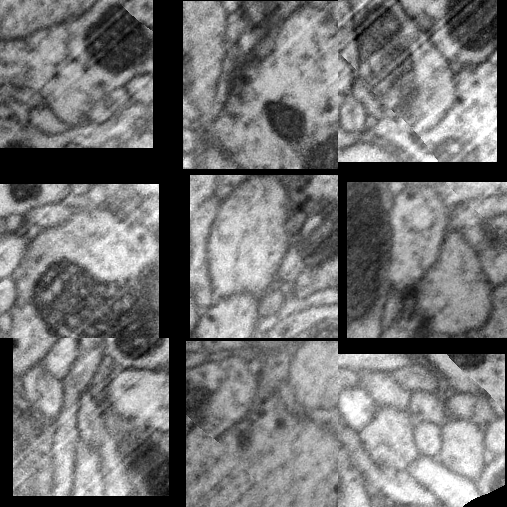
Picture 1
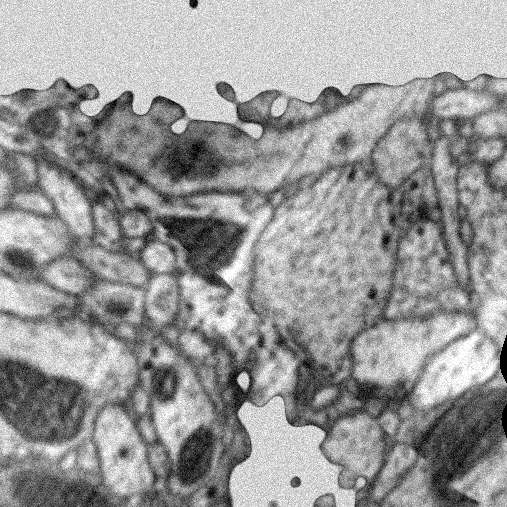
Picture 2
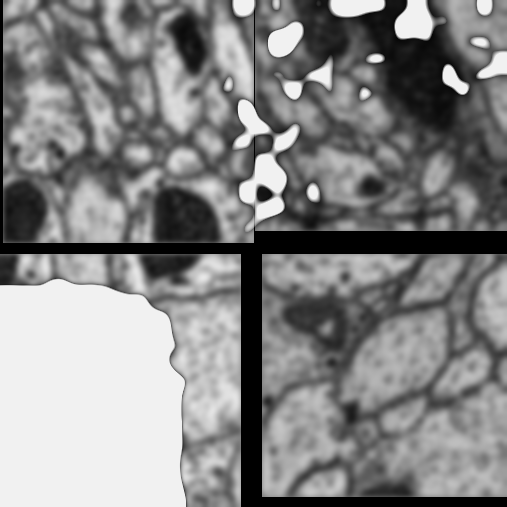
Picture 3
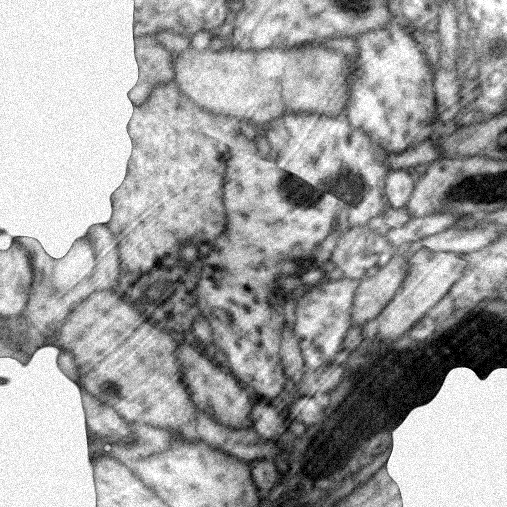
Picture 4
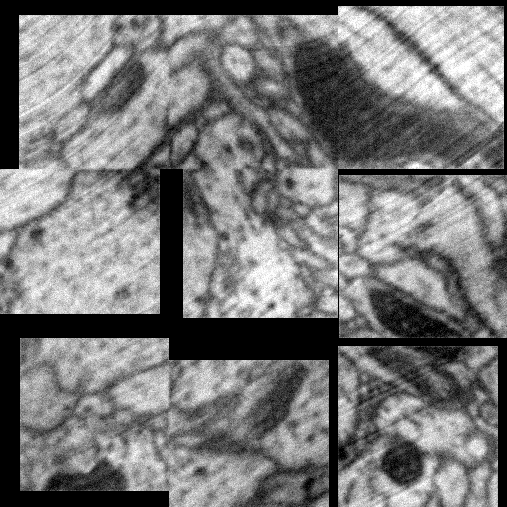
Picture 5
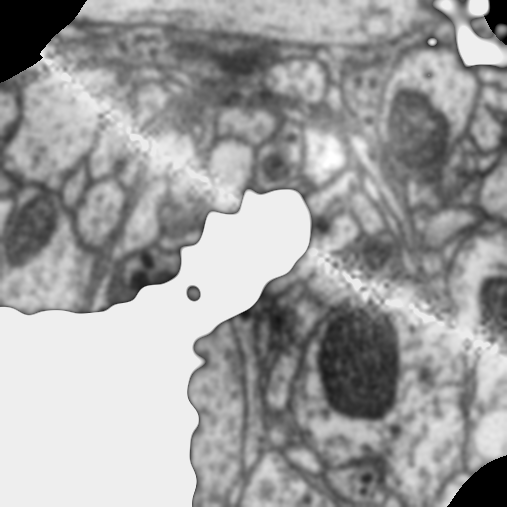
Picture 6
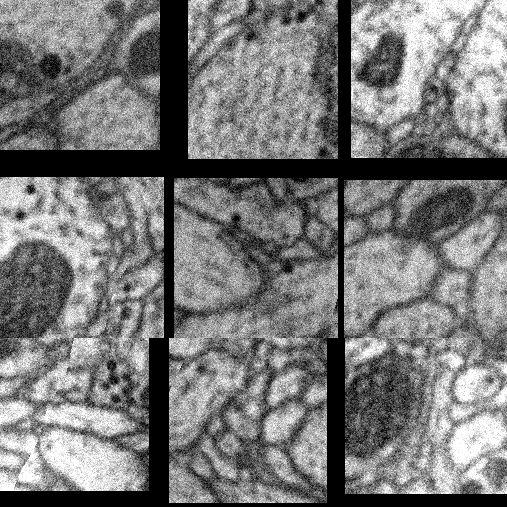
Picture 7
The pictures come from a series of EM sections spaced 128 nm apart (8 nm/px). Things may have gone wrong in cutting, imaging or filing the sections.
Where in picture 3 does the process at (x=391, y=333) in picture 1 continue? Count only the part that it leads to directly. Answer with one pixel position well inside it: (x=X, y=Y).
(x=306, y=430)

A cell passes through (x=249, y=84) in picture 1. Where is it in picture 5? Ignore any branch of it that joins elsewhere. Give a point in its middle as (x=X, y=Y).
(x=193, y=496)

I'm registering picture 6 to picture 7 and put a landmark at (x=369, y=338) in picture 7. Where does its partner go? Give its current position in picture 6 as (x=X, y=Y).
(x=458, y=204)

